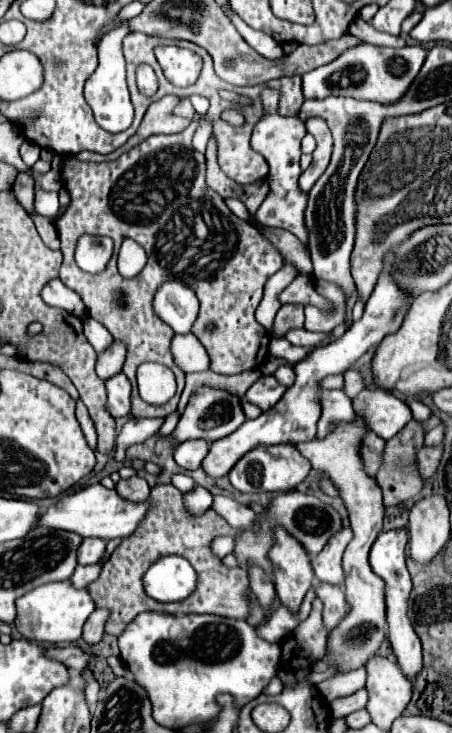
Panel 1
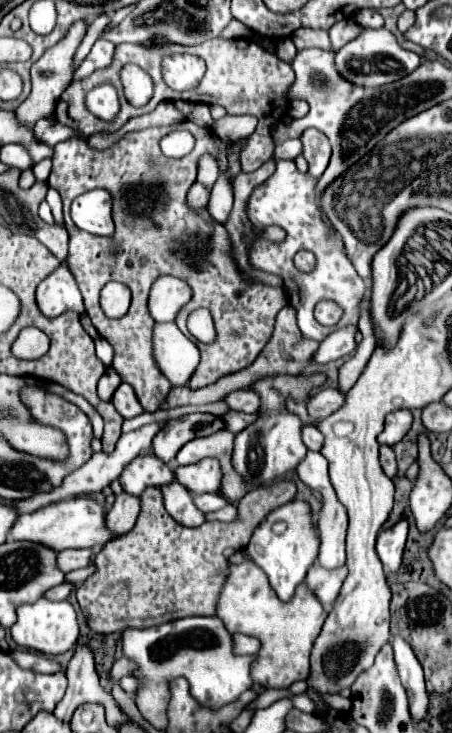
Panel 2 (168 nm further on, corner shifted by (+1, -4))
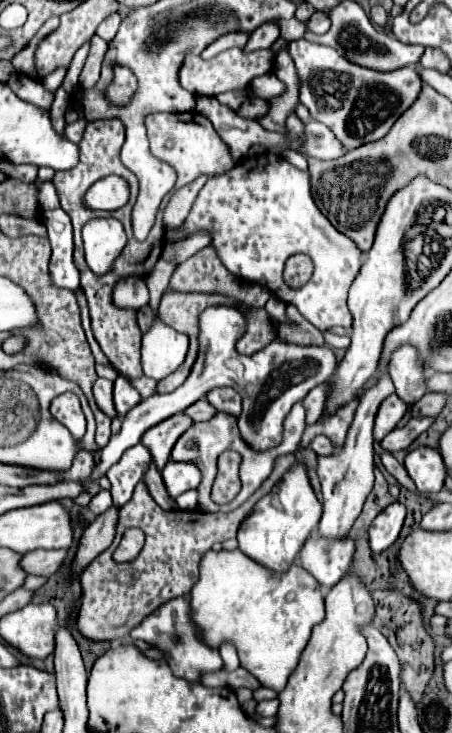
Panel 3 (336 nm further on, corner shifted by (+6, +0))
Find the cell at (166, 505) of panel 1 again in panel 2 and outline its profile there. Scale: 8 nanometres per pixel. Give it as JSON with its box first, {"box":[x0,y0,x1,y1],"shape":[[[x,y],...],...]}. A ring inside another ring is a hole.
{"box":[76,481,296,633],"shape":[[[276,481],[266,487],[258,487],[250,491],[240,503],[238,503],[238,521],[234,523],[222,523],[222,521],[206,521],[204,525],[196,529],[182,527],[176,523],[164,509],[162,491],[158,487],[144,489],[140,495],[142,511],[138,515],[136,525],[122,537],[116,537],[114,541],[108,541],[104,549],[96,555],[96,573],[88,577],[84,583],[76,587],[76,597],[80,603],[80,609],[94,633],[116,633],[124,631],[128,627],[152,627],[168,621],[176,621],[190,615],[216,615],[218,607],[218,595],[222,585],[228,577],[228,559],[224,557],[226,547],[246,547],[252,531],[266,519],[272,509],[278,509],[280,505],[292,501],[296,495],[296,485],[292,481]]]}

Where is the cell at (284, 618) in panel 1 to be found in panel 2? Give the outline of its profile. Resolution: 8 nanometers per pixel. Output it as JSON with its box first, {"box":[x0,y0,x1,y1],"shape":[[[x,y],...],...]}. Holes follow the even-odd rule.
{"box":[234,633,260,655],"shape":[[[236,633],[234,635],[234,651],[238,655],[254,655],[254,653],[260,651],[260,641],[256,637]]]}

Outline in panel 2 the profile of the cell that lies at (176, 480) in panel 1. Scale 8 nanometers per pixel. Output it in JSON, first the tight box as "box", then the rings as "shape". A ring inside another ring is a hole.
{"box":[120,455,176,495],"shape":[[[138,455],[120,475],[124,491],[140,495],[146,487],[162,487],[176,481],[174,469],[160,461],[156,455]]]}

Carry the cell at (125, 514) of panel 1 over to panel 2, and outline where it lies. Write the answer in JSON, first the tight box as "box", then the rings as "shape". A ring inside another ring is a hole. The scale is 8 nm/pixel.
{"box":[10,495,114,551],"shape":[[[82,495],[82,497],[50,503],[38,511],[32,511],[32,513],[22,513],[14,523],[10,537],[14,541],[34,541],[34,543],[48,545],[54,551],[64,551],[70,547],[72,549],[102,547],[114,537],[114,533],[110,533],[110,529],[106,525],[104,507],[96,499]]]}

